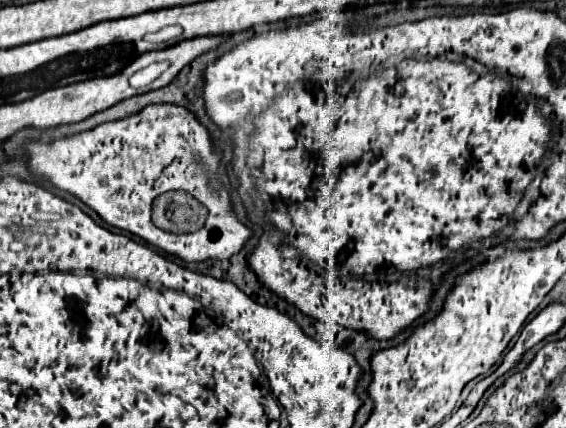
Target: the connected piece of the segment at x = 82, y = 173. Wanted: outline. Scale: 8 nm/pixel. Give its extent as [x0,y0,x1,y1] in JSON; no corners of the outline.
[23,105,253,263]

